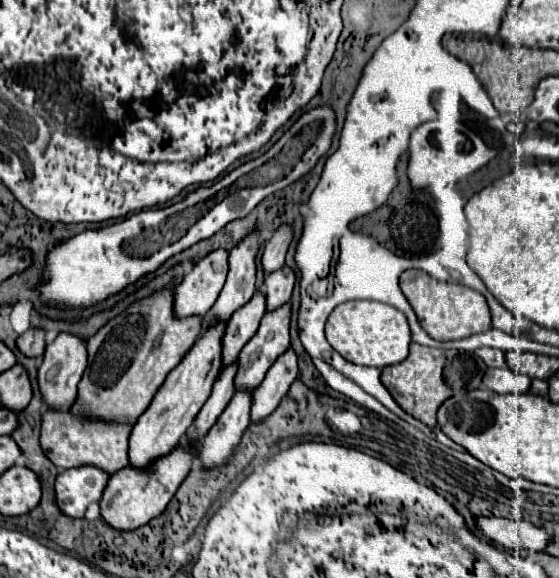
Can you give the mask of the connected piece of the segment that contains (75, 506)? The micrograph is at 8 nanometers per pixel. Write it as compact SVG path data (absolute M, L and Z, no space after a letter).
M81 465L77 469L61 471L55 481L57 505L69 517L83 517L89 503L101 499L101 493L109 483L107 479L109 473L93 469L93 465Z

